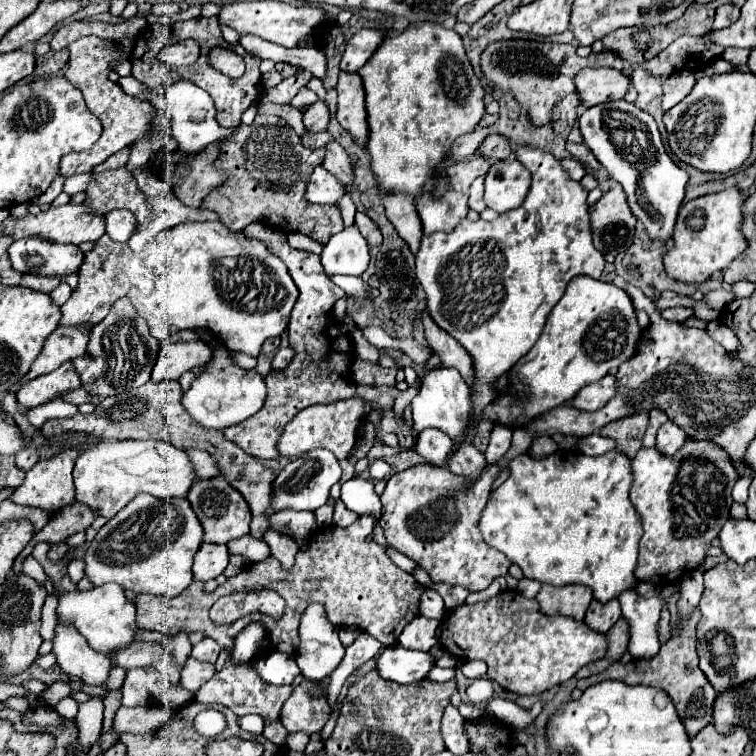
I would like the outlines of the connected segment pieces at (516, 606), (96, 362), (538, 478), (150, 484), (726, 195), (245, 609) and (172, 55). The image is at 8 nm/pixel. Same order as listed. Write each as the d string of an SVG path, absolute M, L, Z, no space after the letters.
M505 590L491 600L477 604L463 604L453 610L441 622L439 644L443 650L457 658L483 660L487 664L487 676L499 682L505 690L515 694L541 694L555 684L561 684L577 674L589 662L595 662L605 656L607 636L589 628L583 620L575 620L571 616L547 616L541 612L537 598L525 598L515 590Z
M119 298L113 304L113 310L91 330L87 350L83 356L73 360L73 366L89 394L101 398L117 396L145 384L151 378L159 346L161 342L151 336L147 322L137 314L135 306L127 298Z
M617 450L605 452L605 454L595 456L595 458L585 456L581 452L567 452L567 454L565 452L555 452L555 454L551 454L551 456L542 460L531 458L529 454L521 454L509 464L509 468L511 468L511 476L497 490L491 492L489 502L487 502L485 510L481 512L479 530L483 534L483 540L489 546L503 552L513 564L517 564L523 570L523 576L527 576L527 578L535 578L535 580L539 580L543 584L553 584L553 586L583 584L583 586L593 588L595 598L601 600L601 602L609 602L611 598L617 598L625 588L635 584L633 570L635 570L635 564L637 564L637 548L639 548L643 528L641 528L641 516L635 510L635 506L631 504L631 500L629 500L629 490L631 490L631 484L633 484L633 468L631 468L631 458L629 456L625 456L625 454L617 452Z
M103 440L101 444L93 442L91 448L77 458L73 468L73 480L75 498L79 502L85 502L91 508L95 508L101 516L111 518L141 492L147 492L157 498L187 496L191 486L195 482L199 482L199 476L195 474L195 466L193 466L191 458L187 456L187 452L175 448L169 442L161 442L161 440Z
M733 186L685 202L673 232L673 248L665 254L665 270L671 278L693 284L703 282L711 274L723 272L733 258L747 250L749 242L741 232L745 198L747 196Z
M273 590L233 592L219 598L219 602L211 608L211 616L217 624L231 624L249 612L265 612L279 618L283 614L283 608L285 600L281 600L279 594Z
M183 40L177 44L169 44L161 50L159 60L167 66L187 66L199 58L199 44L195 40Z

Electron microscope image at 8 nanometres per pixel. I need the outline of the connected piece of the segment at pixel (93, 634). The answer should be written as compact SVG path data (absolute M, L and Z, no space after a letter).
M105 584L99 588L91 588L87 592L69 592L59 596L57 606L57 618L61 622L69 620L81 630L81 634L87 638L89 646L103 654L113 654L117 650L127 648L137 640L137 620L135 620L135 604L125 596L123 588L117 584Z

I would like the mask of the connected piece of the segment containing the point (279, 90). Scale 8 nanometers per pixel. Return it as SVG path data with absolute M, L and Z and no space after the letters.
M299 72L295 76L289 76L281 84L277 84L275 88L267 88L263 92L261 100L273 102L273 104L289 104L297 96L297 92L309 82L309 78L311 78L311 74L307 74L307 72Z

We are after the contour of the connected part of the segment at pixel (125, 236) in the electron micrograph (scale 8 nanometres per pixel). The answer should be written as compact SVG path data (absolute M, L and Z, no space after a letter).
M113 210L107 214L107 234L115 242L129 242L129 238L137 232L139 224L129 210Z

